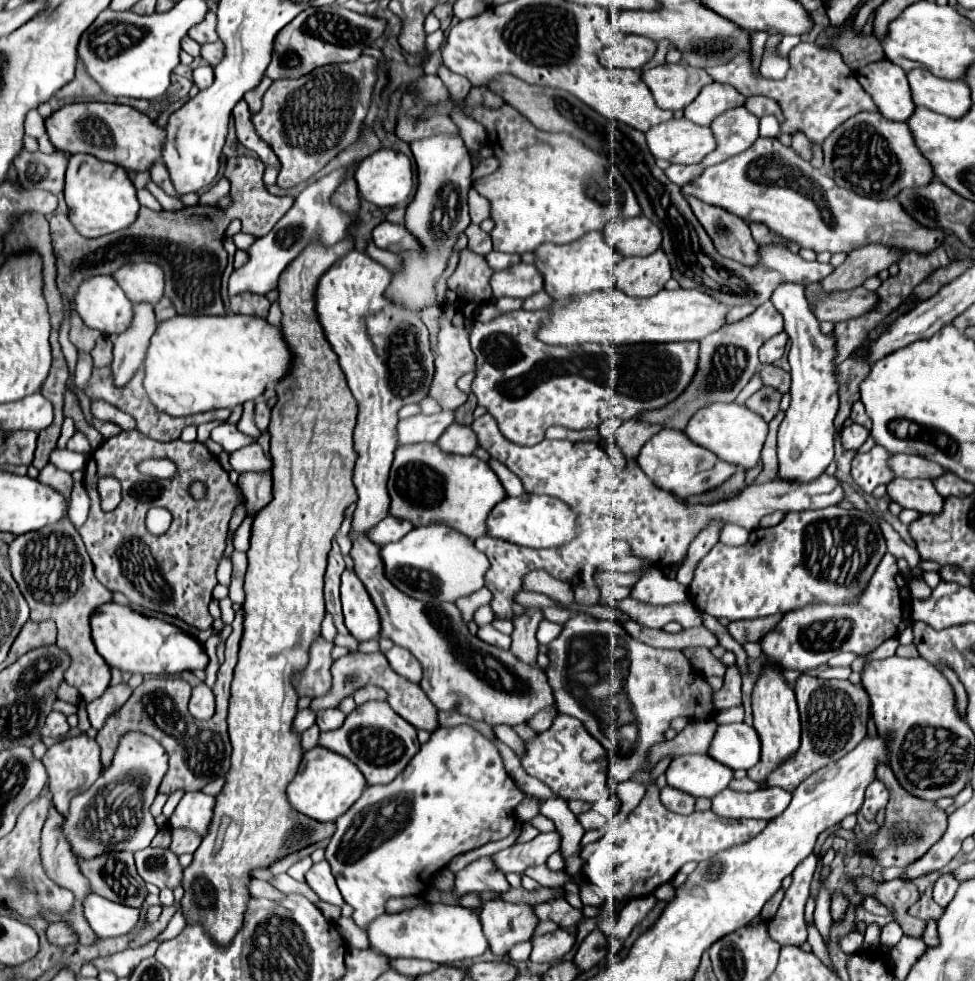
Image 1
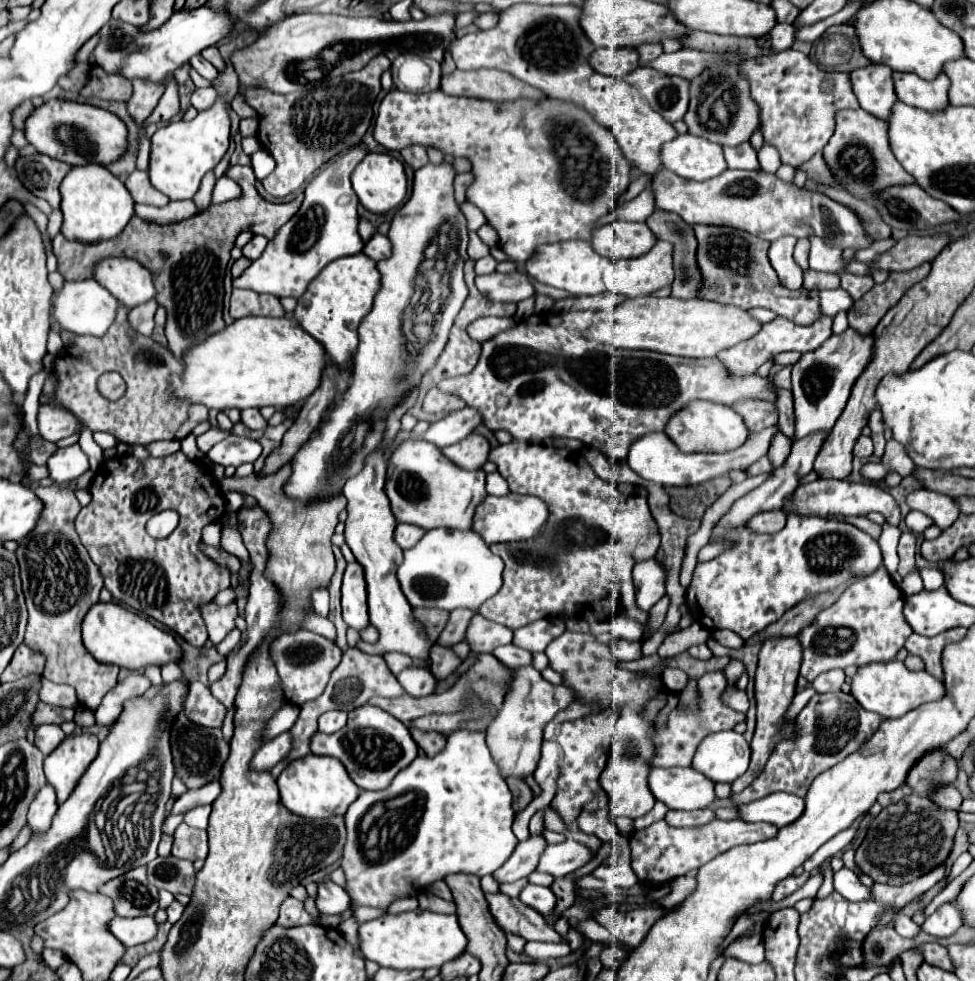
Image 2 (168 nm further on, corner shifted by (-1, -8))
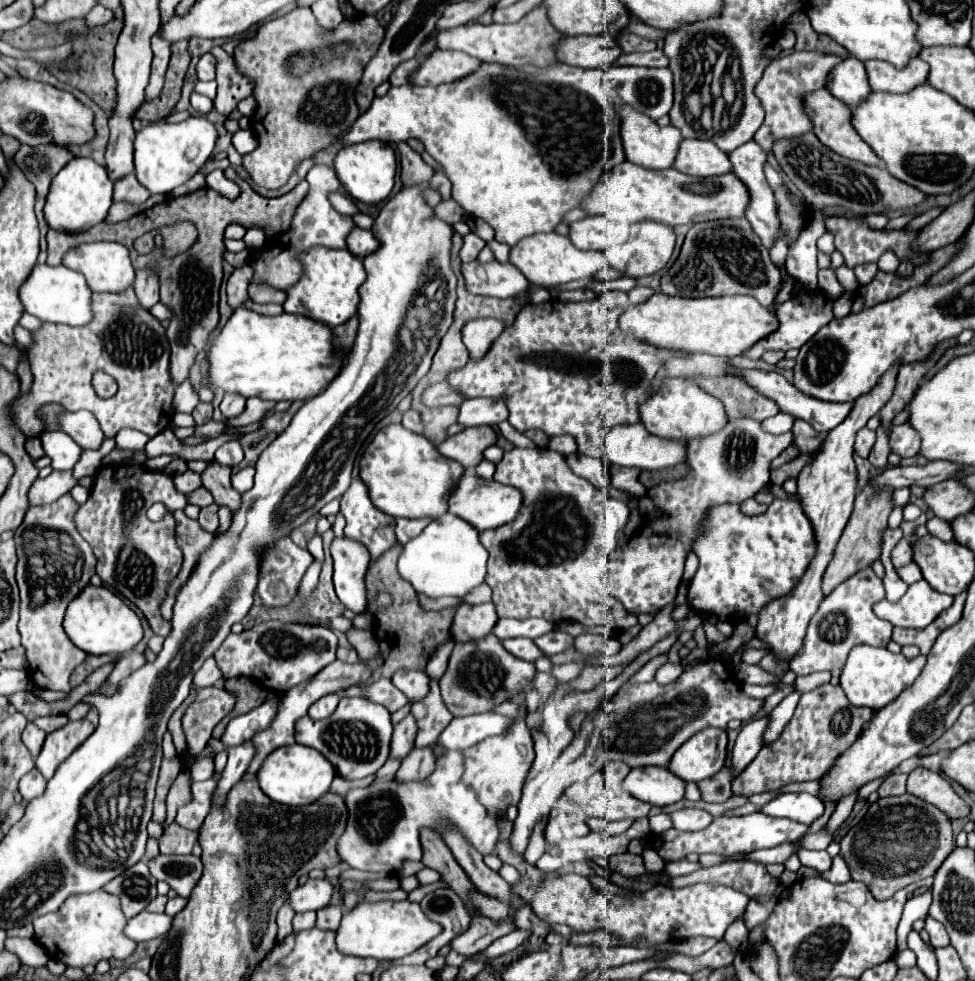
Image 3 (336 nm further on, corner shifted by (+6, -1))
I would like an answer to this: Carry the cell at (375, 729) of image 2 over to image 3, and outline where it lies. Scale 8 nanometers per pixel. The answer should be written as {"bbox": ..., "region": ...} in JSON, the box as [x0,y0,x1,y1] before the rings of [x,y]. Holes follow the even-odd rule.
{"bbox":[296,698,390,780],"region":[[[342,698],[330,718],[312,720],[310,716],[304,716],[300,722],[296,722],[296,742],[316,748],[320,754],[324,754],[326,760],[346,780],[374,774],[388,760],[390,738],[390,712],[382,704],[370,702],[366,698]]]}

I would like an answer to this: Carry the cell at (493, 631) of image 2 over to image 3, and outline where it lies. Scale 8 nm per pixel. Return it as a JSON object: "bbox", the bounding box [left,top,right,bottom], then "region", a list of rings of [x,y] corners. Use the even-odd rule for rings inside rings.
{"bbox":[452,602,496,642],"region":[[[492,602],[484,604],[462,604],[456,610],[454,624],[452,624],[452,634],[456,642],[468,642],[468,640],[480,640],[486,634],[492,632],[496,624],[496,608]]]}

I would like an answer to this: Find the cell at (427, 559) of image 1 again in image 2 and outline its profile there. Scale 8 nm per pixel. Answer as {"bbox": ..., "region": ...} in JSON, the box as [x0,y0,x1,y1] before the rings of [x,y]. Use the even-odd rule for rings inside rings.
{"bbox":[397,529,503,611],"region":[[[431,529],[419,543],[403,553],[397,579],[413,607],[435,607],[453,611],[457,607],[479,609],[501,589],[503,561],[489,551],[489,545],[475,531]]]}

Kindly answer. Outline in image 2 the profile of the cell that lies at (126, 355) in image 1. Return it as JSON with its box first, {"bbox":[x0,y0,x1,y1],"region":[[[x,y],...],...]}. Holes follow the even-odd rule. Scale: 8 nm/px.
{"bbox":[129,299,157,337],"region":[[[151,299],[151,301],[147,301],[147,303],[143,303],[143,305],[135,307],[135,309],[131,309],[129,311],[129,325],[131,325],[131,329],[135,333],[151,337],[153,327],[155,327],[155,321],[153,321],[155,309],[157,309],[157,301],[155,299]]]}

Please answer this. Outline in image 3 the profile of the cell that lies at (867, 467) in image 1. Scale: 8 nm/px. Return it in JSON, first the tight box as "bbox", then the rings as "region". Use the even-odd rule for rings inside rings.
{"bbox":[890,424,920,458],"region":[[[902,424],[894,426],[890,434],[890,448],[894,454],[900,454],[902,458],[912,458],[918,456],[920,452],[920,436],[912,430],[912,426]]]}

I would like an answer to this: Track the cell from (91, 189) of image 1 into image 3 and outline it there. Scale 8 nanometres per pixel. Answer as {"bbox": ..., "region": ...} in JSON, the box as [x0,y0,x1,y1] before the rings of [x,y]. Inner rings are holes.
{"bbox":[44,158,112,232],"region":[[[74,158],[70,160],[52,180],[52,186],[46,196],[44,218],[50,228],[62,232],[82,232],[100,224],[108,208],[112,206],[112,180],[104,166],[96,164],[92,158]]]}

